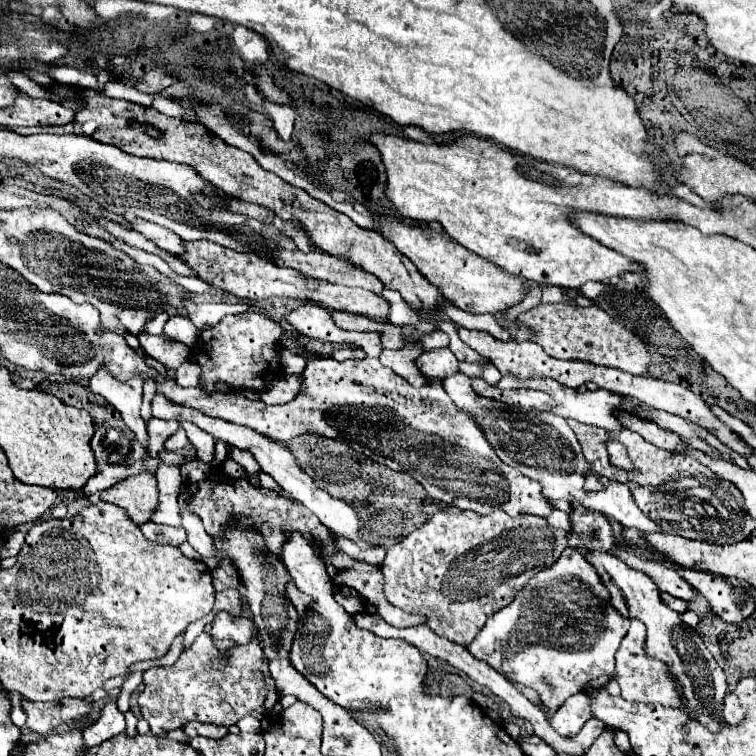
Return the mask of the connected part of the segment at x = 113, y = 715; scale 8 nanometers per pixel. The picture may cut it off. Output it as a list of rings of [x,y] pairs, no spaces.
[[[108,703],[102,709],[96,723],[92,723],[90,727],[86,727],[82,731],[82,739],[84,739],[84,745],[90,749],[90,747],[96,747],[96,745],[104,743],[106,739],[112,739],[112,737],[120,735],[120,731],[122,733],[126,731],[126,719],[118,711],[116,703]]]

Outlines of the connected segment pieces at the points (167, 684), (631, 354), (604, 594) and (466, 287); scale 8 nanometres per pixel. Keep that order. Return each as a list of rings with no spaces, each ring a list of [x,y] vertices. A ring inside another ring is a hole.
[[[252,631],[252,637],[248,643],[232,643],[230,649],[222,651],[214,645],[212,637],[202,633],[190,649],[184,649],[180,659],[170,667],[152,667],[144,671],[144,691],[138,697],[138,705],[142,711],[142,717],[150,723],[150,729],[154,735],[162,735],[172,729],[180,729],[190,721],[202,721],[202,723],[216,723],[216,725],[236,725],[242,717],[252,715],[256,719],[266,719],[272,711],[272,707],[278,703],[280,693],[276,689],[276,681],[272,679],[268,671],[268,661],[264,657],[264,651],[260,647],[258,631]],[[220,655],[226,655],[228,661],[224,661],[224,669],[212,669],[210,665],[220,659]]]
[[[560,301],[552,305],[540,303],[538,307],[518,315],[518,319],[534,327],[536,337],[532,337],[532,341],[542,345],[544,351],[552,357],[582,359],[582,361],[590,361],[596,365],[616,367],[616,369],[622,369],[634,375],[642,375],[648,371],[650,353],[646,345],[642,343],[642,339],[630,333],[628,329],[624,329],[620,323],[616,323],[606,311],[598,309],[596,305],[580,307],[568,301],[566,303]]]
[[[566,547],[552,567],[536,573],[532,581],[528,581],[518,593],[520,595],[516,595],[508,607],[500,609],[486,621],[472,645],[468,645],[468,651],[476,659],[486,661],[500,671],[508,681],[516,681],[540,691],[548,713],[556,711],[570,695],[578,691],[604,687],[612,679],[614,653],[628,631],[628,619],[610,605],[610,591],[598,577],[596,569],[576,549]]]
[[[384,213],[378,231],[396,245],[396,249],[406,255],[416,267],[418,271],[440,289],[440,293],[454,303],[456,307],[460,307],[466,313],[472,315],[480,315],[480,313],[498,313],[506,307],[512,307],[516,303],[522,301],[522,287],[526,283],[526,279],[518,279],[514,275],[508,275],[506,271],[500,271],[500,267],[496,267],[494,263],[474,255],[472,251],[464,249],[462,245],[458,245],[456,241],[452,241],[446,233],[434,233],[430,229],[420,229],[420,227],[412,227],[406,223],[400,223],[398,219],[394,219],[392,213]]]

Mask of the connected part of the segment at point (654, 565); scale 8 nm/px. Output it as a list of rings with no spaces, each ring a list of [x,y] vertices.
[[[614,545],[612,551],[628,567],[638,569],[638,571],[644,571],[656,583],[656,587],[660,591],[666,591],[666,593],[670,593],[670,595],[674,595],[678,599],[684,599],[684,601],[692,601],[694,599],[694,595],[696,595],[694,589],[672,567],[668,567],[668,563],[662,563],[658,559],[648,559],[646,555],[628,553],[628,551],[624,551],[618,545]]]

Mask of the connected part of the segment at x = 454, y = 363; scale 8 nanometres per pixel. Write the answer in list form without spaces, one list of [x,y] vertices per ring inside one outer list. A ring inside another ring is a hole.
[[[449,348],[433,349],[430,353],[422,353],[416,361],[416,367],[426,377],[450,377],[460,373],[460,361],[454,357]]]

